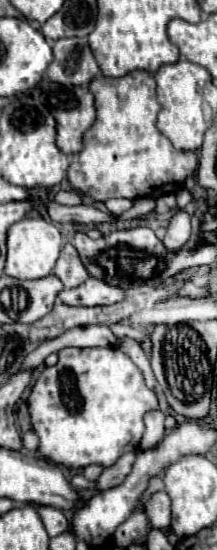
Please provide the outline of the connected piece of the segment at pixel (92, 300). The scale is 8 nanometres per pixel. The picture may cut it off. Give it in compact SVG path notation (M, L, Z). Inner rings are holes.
M88 278L82 286L62 290L58 298L70 306L104 306L104 304L116 304L124 300L126 294L128 292L124 288L112 286L102 278Z

